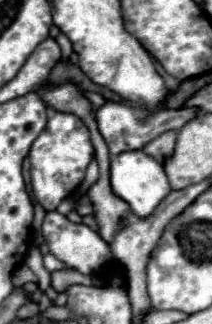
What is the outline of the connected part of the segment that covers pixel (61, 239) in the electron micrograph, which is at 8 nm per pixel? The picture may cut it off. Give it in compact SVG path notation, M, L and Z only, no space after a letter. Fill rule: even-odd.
M48 211L42 223L42 235L50 247L50 253L54 253L66 267L72 267L76 271L80 271L82 275L94 275L100 273L102 267L106 267L108 263L112 263L112 251L108 247L106 241L102 241L102 237L92 231L90 227L76 225L70 223L64 215L60 215L58 211Z

